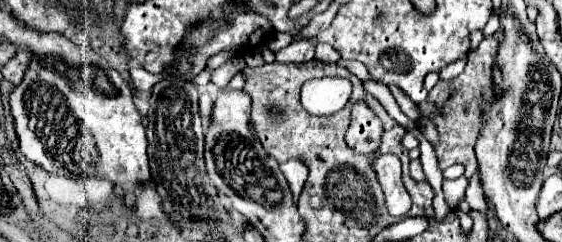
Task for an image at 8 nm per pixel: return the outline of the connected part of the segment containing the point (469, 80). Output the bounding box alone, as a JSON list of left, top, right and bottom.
[429,37,499,177]

